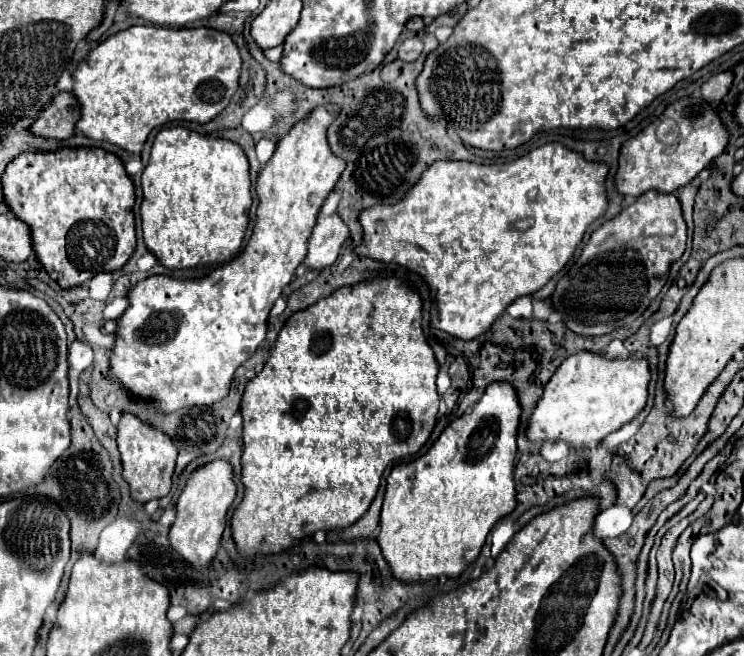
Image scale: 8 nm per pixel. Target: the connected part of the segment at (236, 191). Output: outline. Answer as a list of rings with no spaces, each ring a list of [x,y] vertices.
[[[186,127],[162,129],[154,139],[150,161],[142,173],[142,191],[144,201],[140,215],[144,243],[164,267],[190,269],[198,265],[218,265],[230,261],[238,253],[248,227],[248,209],[252,205],[248,159],[240,145],[220,137],[200,135]]]

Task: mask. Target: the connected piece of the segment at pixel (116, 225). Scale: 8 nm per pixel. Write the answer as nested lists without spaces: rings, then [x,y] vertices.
[[[78,147],[78,149],[60,149],[58,153],[22,153],[18,155],[4,171],[2,175],[2,185],[4,185],[4,201],[6,205],[12,209],[12,213],[24,221],[28,227],[30,227],[30,235],[32,235],[32,247],[36,251],[36,259],[40,261],[40,265],[46,269],[46,273],[50,277],[54,277],[54,281],[62,287],[62,289],[70,289],[70,287],[76,287],[76,285],[82,285],[84,281],[92,279],[94,275],[98,273],[112,273],[116,269],[120,269],[128,259],[130,255],[134,253],[134,247],[136,247],[136,235],[134,235],[134,213],[132,213],[132,207],[134,207],[134,185],[132,185],[132,179],[128,177],[128,173],[124,171],[124,163],[104,151],[104,149],[86,149],[86,147]]]

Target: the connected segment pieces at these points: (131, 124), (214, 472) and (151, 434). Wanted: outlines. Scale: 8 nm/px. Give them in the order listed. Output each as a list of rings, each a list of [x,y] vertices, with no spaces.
[[[130,27],[90,49],[90,53],[74,69],[72,95],[80,103],[76,129],[94,141],[108,141],[128,153],[140,155],[144,141],[154,127],[170,121],[212,121],[230,103],[234,91],[238,89],[240,65],[242,59],[238,55],[238,47],[222,31],[206,27]]]
[[[224,459],[210,461],[198,467],[186,481],[178,501],[176,501],[176,521],[170,527],[168,539],[172,549],[194,567],[208,567],[214,559],[220,537],[226,527],[226,511],[236,497],[236,485],[232,479],[232,467]]]
[[[122,415],[118,423],[118,451],[122,461],[122,479],[130,485],[130,497],[138,503],[148,503],[168,495],[172,485],[172,473],[176,465],[176,447],[164,433],[158,433],[134,415]]]

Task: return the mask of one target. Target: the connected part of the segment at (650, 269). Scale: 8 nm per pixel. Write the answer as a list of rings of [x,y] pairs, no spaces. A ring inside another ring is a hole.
[[[642,193],[630,207],[622,209],[614,219],[600,225],[584,245],[574,265],[560,277],[552,293],[552,307],[562,315],[562,323],[578,335],[606,335],[614,329],[638,319],[656,299],[668,279],[672,261],[680,259],[686,249],[686,223],[682,219],[680,203],[674,195]]]

